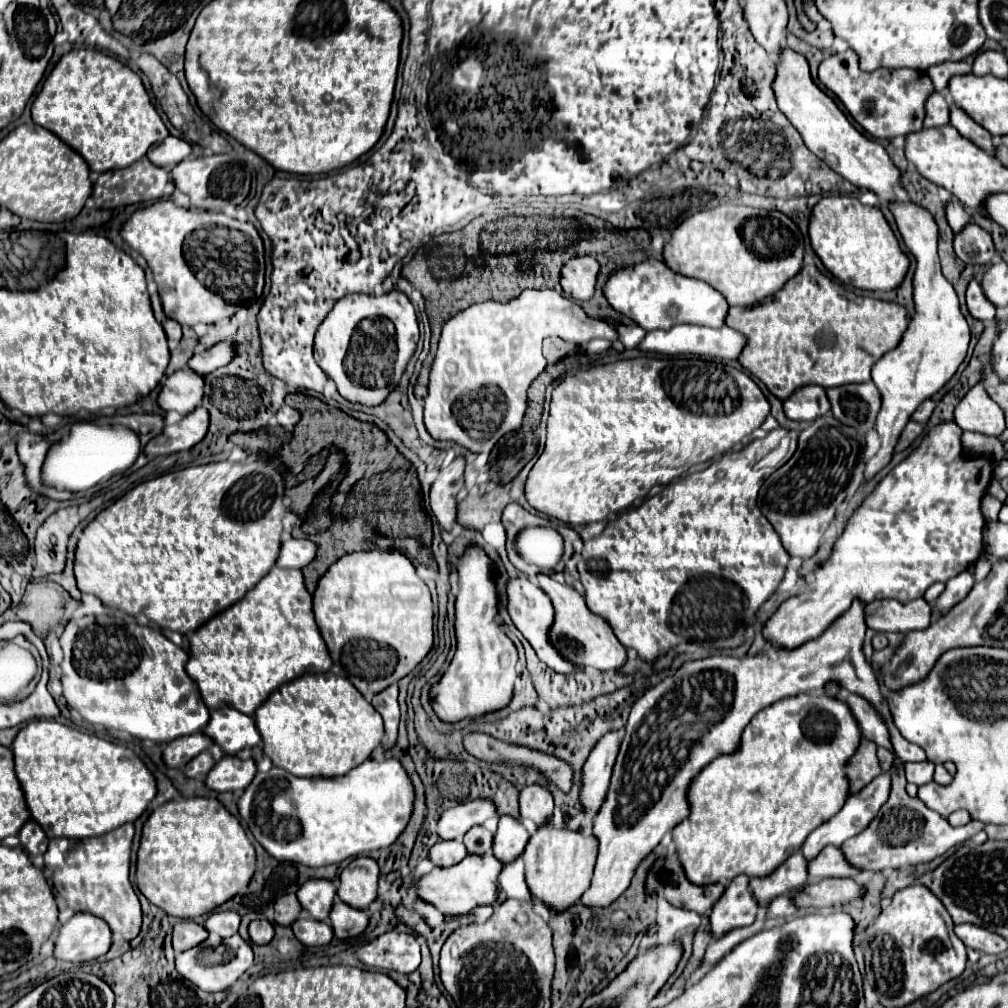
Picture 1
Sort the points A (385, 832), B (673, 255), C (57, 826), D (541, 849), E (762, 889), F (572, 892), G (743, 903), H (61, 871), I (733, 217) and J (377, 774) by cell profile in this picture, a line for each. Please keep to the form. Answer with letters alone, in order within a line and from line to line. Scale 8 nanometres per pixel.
A J
B I
C
D F
E
G
H

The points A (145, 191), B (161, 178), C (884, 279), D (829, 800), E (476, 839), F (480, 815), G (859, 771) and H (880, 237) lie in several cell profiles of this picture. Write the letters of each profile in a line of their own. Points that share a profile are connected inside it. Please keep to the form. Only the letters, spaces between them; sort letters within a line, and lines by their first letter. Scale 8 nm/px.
A B
C H
D
E
F
G

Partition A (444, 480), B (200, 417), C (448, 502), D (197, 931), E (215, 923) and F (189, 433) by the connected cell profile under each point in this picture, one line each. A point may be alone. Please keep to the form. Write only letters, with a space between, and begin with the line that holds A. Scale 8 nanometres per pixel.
A C
B F
D
E

